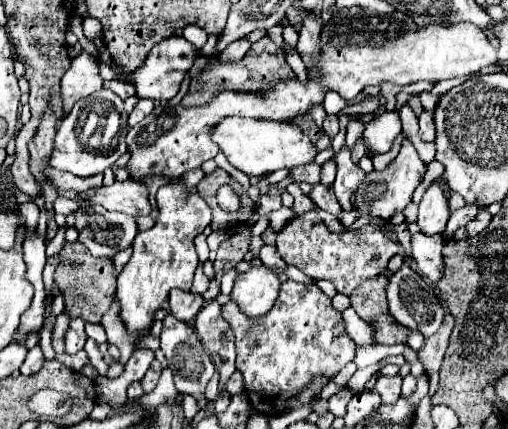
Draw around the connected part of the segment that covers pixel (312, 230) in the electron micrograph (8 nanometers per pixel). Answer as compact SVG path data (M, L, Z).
M314 205L314 209L310 209L302 217L298 215L288 221L278 233L276 249L286 263L296 265L302 273L310 275L312 279L326 279L334 283L334 287L342 295L350 295L362 281L382 273L382 269L388 265L388 259L400 253L398 241L390 239L378 227L364 225L362 229L348 231L344 235L332 235L318 215L320 209L318 205Z

